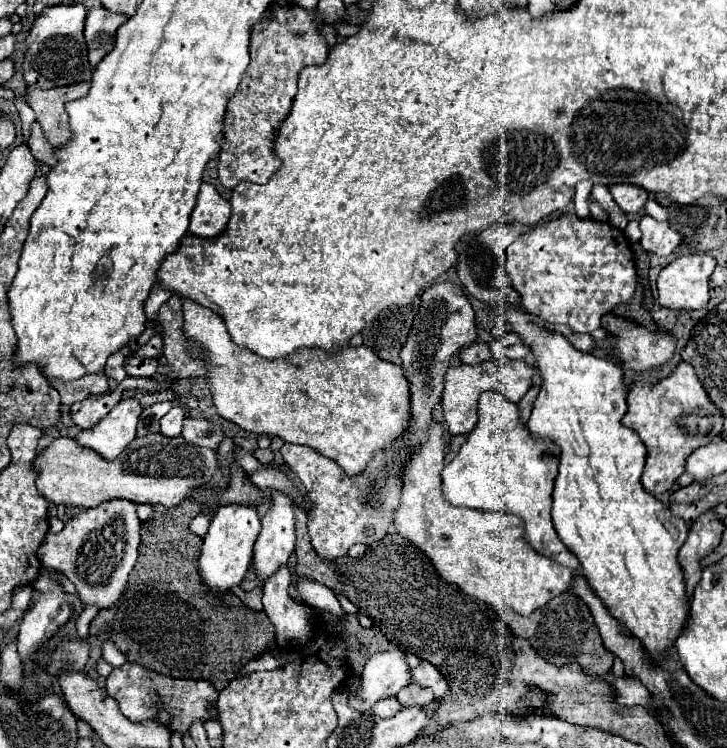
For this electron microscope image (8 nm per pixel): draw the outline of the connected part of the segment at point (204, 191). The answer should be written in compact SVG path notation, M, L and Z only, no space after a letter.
M203 184L197 194L197 204L191 212L189 232L199 238L217 238L223 234L231 218L231 206L219 196L215 186Z

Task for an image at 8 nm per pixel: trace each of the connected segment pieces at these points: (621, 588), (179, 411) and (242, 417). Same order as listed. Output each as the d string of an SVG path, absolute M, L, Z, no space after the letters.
M511 306L505 314L495 314L495 320L501 318L509 320L513 330L527 342L537 358L537 370L543 376L543 386L537 394L527 426L535 436L551 436L561 448L551 516L561 542L579 560L579 570L575 570L575 576L583 576L589 588L601 598L609 614L625 630L625 634L641 642L645 658L653 664L659 664L661 660L669 658L671 648L687 628L691 616L691 602L685 592L685 576L677 560L679 548L687 538L687 526L683 518L671 514L661 500L641 486L647 450L637 434L621 424L621 418L627 412L623 370L611 360L571 348L567 338L545 332L531 324L531 316L523 314L515 306Z
M181 406L171 408L171 412L167 412L161 422L159 422L159 432L163 436L179 436L181 434L181 426L183 426L183 418L185 418L185 410Z
M181 298L183 302L183 336L201 348L201 358L207 362L207 380L211 400L217 414L229 422L235 422L243 430L267 436L279 436L283 442L311 446L319 454L335 460L347 476L355 476L365 470L377 448L387 448L401 434L405 434L409 414L409 386L403 378L403 368L381 360L367 346L343 346L341 350L325 352L319 348L301 348L289 358L265 360L255 352L237 346L219 314L213 310Z

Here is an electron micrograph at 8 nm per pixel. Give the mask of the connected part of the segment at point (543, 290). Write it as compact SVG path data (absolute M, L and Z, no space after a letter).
M561 214L549 222L541 222L529 232L521 234L507 248L505 262L511 286L519 292L521 304L527 312L555 324L567 324L575 332L593 332L601 326L603 314L611 312L615 306L625 304L633 298L637 278L635 260L623 232L609 222L597 222L593 218L579 218L575 214Z

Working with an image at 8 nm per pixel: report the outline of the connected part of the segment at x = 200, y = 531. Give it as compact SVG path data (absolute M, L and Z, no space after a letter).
M201 512L195 520L191 520L191 532L203 538L203 536L205 536L205 532L207 532L207 528L209 528L209 520L211 520L211 514Z

